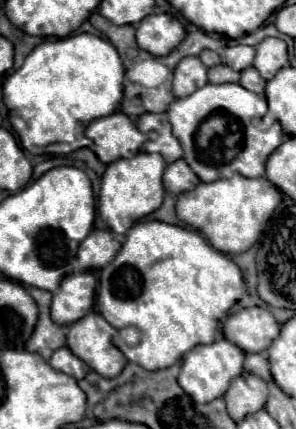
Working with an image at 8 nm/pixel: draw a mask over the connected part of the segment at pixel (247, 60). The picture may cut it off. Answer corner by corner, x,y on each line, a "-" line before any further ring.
236,45
236,47
226,47
224,49
224,57
222,57
222,63
236,69
236,71
242,71
246,67
252,65
254,61
254,55
256,55
256,49
250,47
250,45

